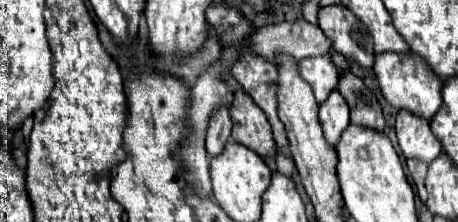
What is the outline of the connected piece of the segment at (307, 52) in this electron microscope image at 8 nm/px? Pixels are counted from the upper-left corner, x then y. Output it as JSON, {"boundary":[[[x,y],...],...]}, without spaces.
{"boundary":[[[295,19],[259,27],[257,33],[253,35],[251,47],[259,55],[275,63],[277,51],[289,53],[297,61],[301,61],[305,57],[325,55],[333,47],[333,43],[329,41],[329,37],[325,37],[325,33],[317,25],[305,19]]]}

